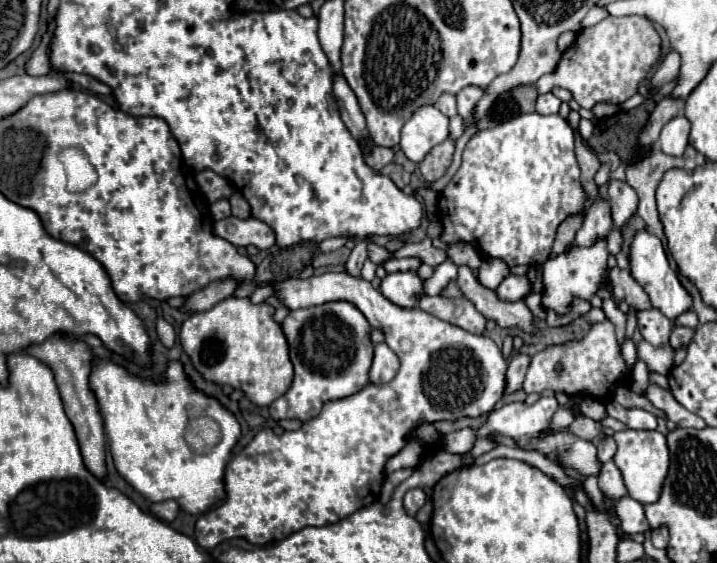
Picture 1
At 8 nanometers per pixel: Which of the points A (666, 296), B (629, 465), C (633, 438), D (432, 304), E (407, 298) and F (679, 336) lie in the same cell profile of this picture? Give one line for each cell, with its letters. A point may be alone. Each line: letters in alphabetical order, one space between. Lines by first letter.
A
B C
D
E
F

